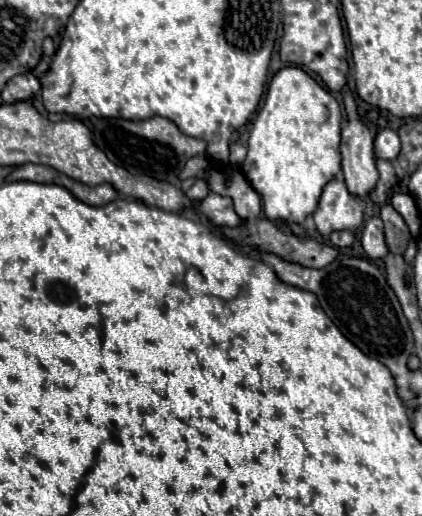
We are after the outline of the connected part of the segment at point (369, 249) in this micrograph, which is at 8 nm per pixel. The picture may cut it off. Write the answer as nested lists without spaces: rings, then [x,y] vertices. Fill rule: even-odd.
[[[378,216],[370,218],[364,226],[364,234],[362,234],[362,246],[366,250],[366,254],[374,260],[374,258],[384,258],[388,254],[386,242],[384,242],[384,228],[382,228],[382,220]]]

